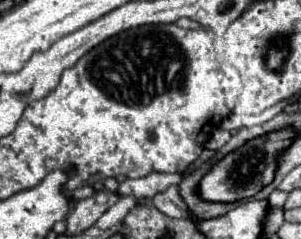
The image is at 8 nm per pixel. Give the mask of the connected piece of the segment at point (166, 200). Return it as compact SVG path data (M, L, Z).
M169 186L167 190L155 194L149 202L169 218L187 218L187 214L189 214L185 202L181 200L181 196L177 192L177 186Z

